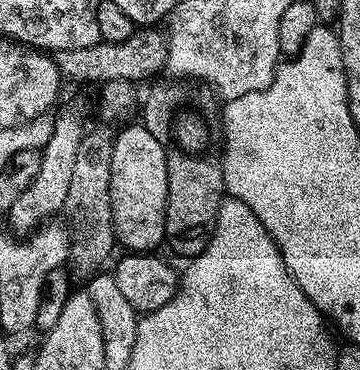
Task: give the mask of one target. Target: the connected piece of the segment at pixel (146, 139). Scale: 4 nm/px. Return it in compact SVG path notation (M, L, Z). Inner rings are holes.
M142 122L120 130L113 145L111 166L111 221L114 234L135 253L151 253L156 250L166 231L166 193L169 181L166 177L168 148L153 137Z

